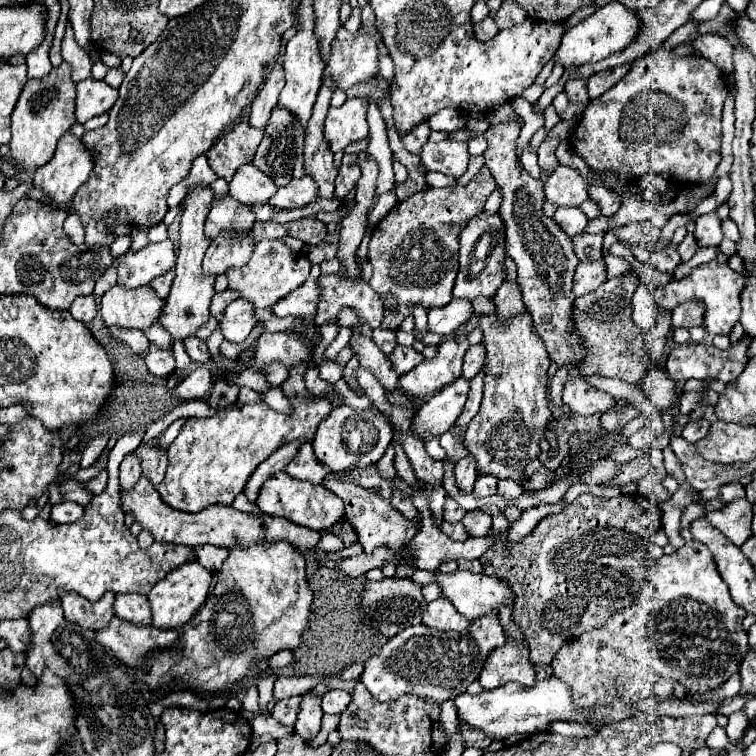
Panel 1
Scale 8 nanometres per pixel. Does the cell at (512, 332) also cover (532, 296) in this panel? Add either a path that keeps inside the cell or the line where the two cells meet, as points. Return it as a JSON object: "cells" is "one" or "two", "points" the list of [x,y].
{"cells":"two","points":[[526,310],[528,314],[531,314],[532,326],[535,328],[536,334],[543,340],[545,349],[549,354],[550,360],[552,360]]}

